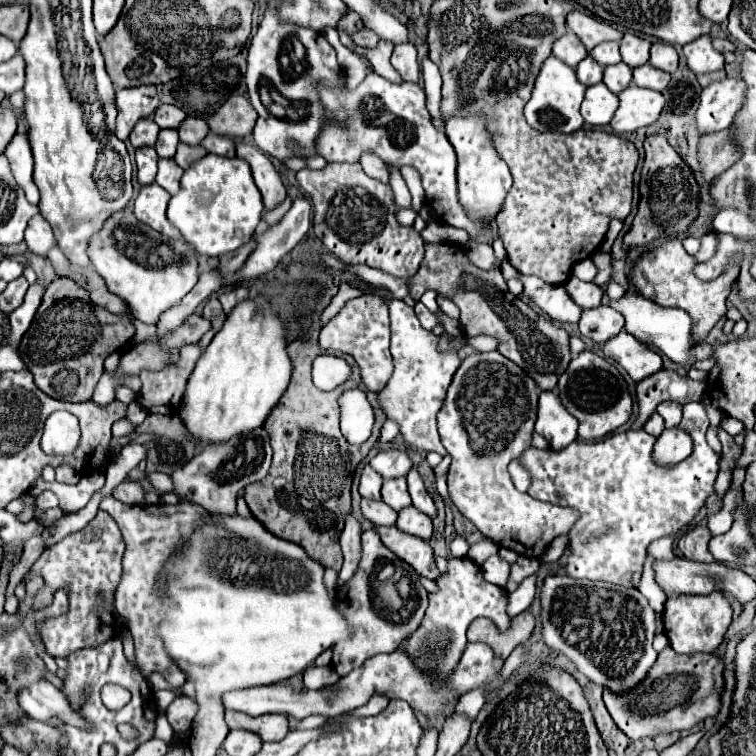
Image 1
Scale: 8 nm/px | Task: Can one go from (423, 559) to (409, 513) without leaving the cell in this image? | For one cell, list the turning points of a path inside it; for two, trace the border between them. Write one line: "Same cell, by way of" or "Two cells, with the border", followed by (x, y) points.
Two cells, with the border (395, 525), (398, 526), (400, 530), (403, 530), (406, 534), (413, 534), (414, 536), (419, 536), (424, 540), (430, 541)

